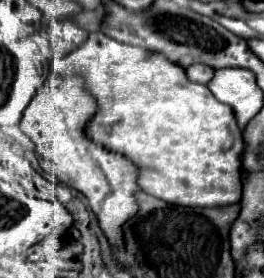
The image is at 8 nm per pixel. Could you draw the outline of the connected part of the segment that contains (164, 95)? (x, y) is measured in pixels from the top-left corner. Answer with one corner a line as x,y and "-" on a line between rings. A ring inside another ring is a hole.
90,33
90,37
60,61
52,61
50,77
56,73
82,73
86,89
94,93
98,101
98,113
88,123
86,133
106,149
118,151
142,167
138,179
142,191
162,201
170,201
182,207
226,207
240,203
242,199
242,131
238,129
234,111
216,101
206,85
192,83
186,77
186,69
174,65
162,53
138,49
106,37
104,33

